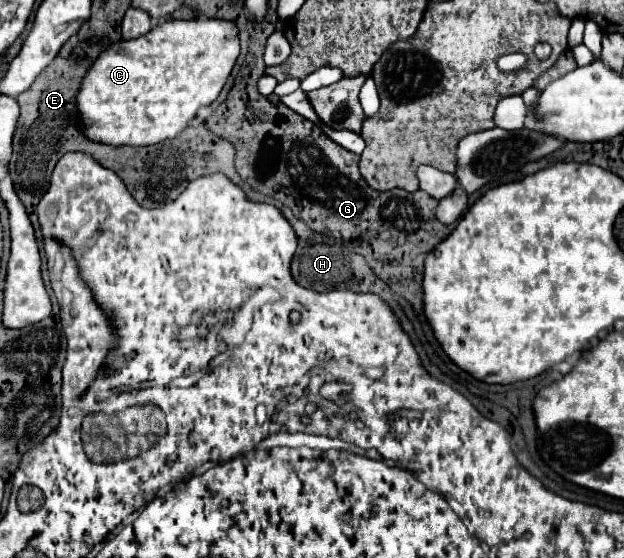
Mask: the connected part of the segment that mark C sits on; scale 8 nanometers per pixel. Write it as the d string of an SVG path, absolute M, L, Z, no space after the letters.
M169 20L135 40L121 40L99 54L77 92L83 132L109 146L151 146L175 138L199 108L211 104L239 56L239 36L227 20Z

